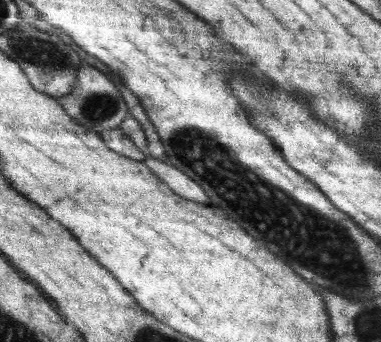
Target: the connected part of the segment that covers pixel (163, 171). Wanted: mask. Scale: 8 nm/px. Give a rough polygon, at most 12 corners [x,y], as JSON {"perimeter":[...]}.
{"perimeter":[[149,155],[144,162],[181,197],[203,204],[209,196],[183,170]]}

